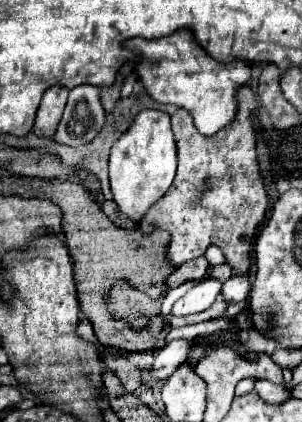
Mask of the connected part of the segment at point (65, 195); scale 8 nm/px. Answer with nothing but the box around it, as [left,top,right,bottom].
[20,178,174,350]

